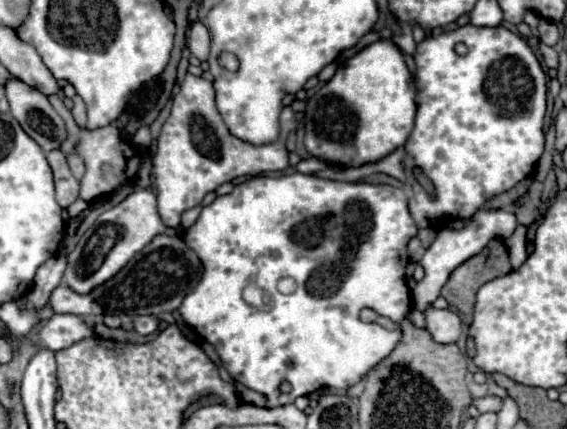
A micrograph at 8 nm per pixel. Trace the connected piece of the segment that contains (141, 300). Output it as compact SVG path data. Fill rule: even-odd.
M157 235L143 251L139 251L113 279L93 289L87 295L77 295L65 285L59 285L49 295L47 307L55 313L73 315L159 315L175 311L187 293L195 289L201 279L201 261L181 237Z

